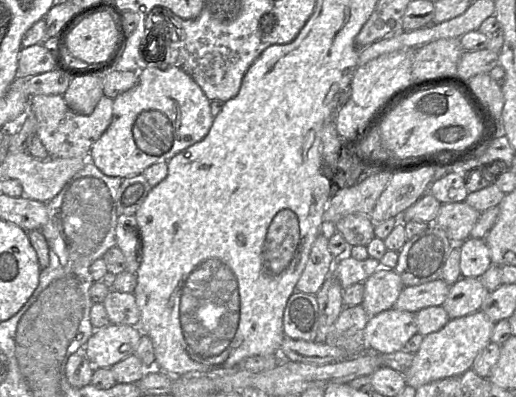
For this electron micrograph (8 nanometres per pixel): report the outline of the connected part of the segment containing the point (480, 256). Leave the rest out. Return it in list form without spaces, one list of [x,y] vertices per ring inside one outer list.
[[[469,237],[458,245],[462,277],[479,277],[492,265],[490,249],[484,239]]]

